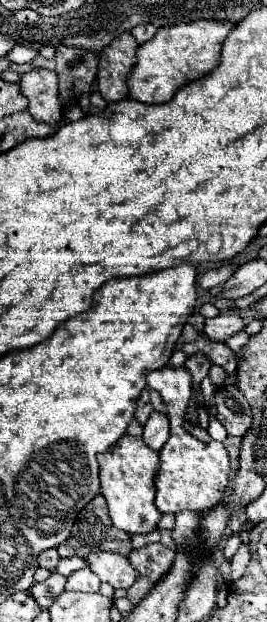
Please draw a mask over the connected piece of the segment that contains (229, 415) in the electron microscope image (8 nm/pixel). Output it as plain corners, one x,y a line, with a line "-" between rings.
237,385
219,387
215,393
217,399
217,419
229,435
243,437
251,427
251,407

